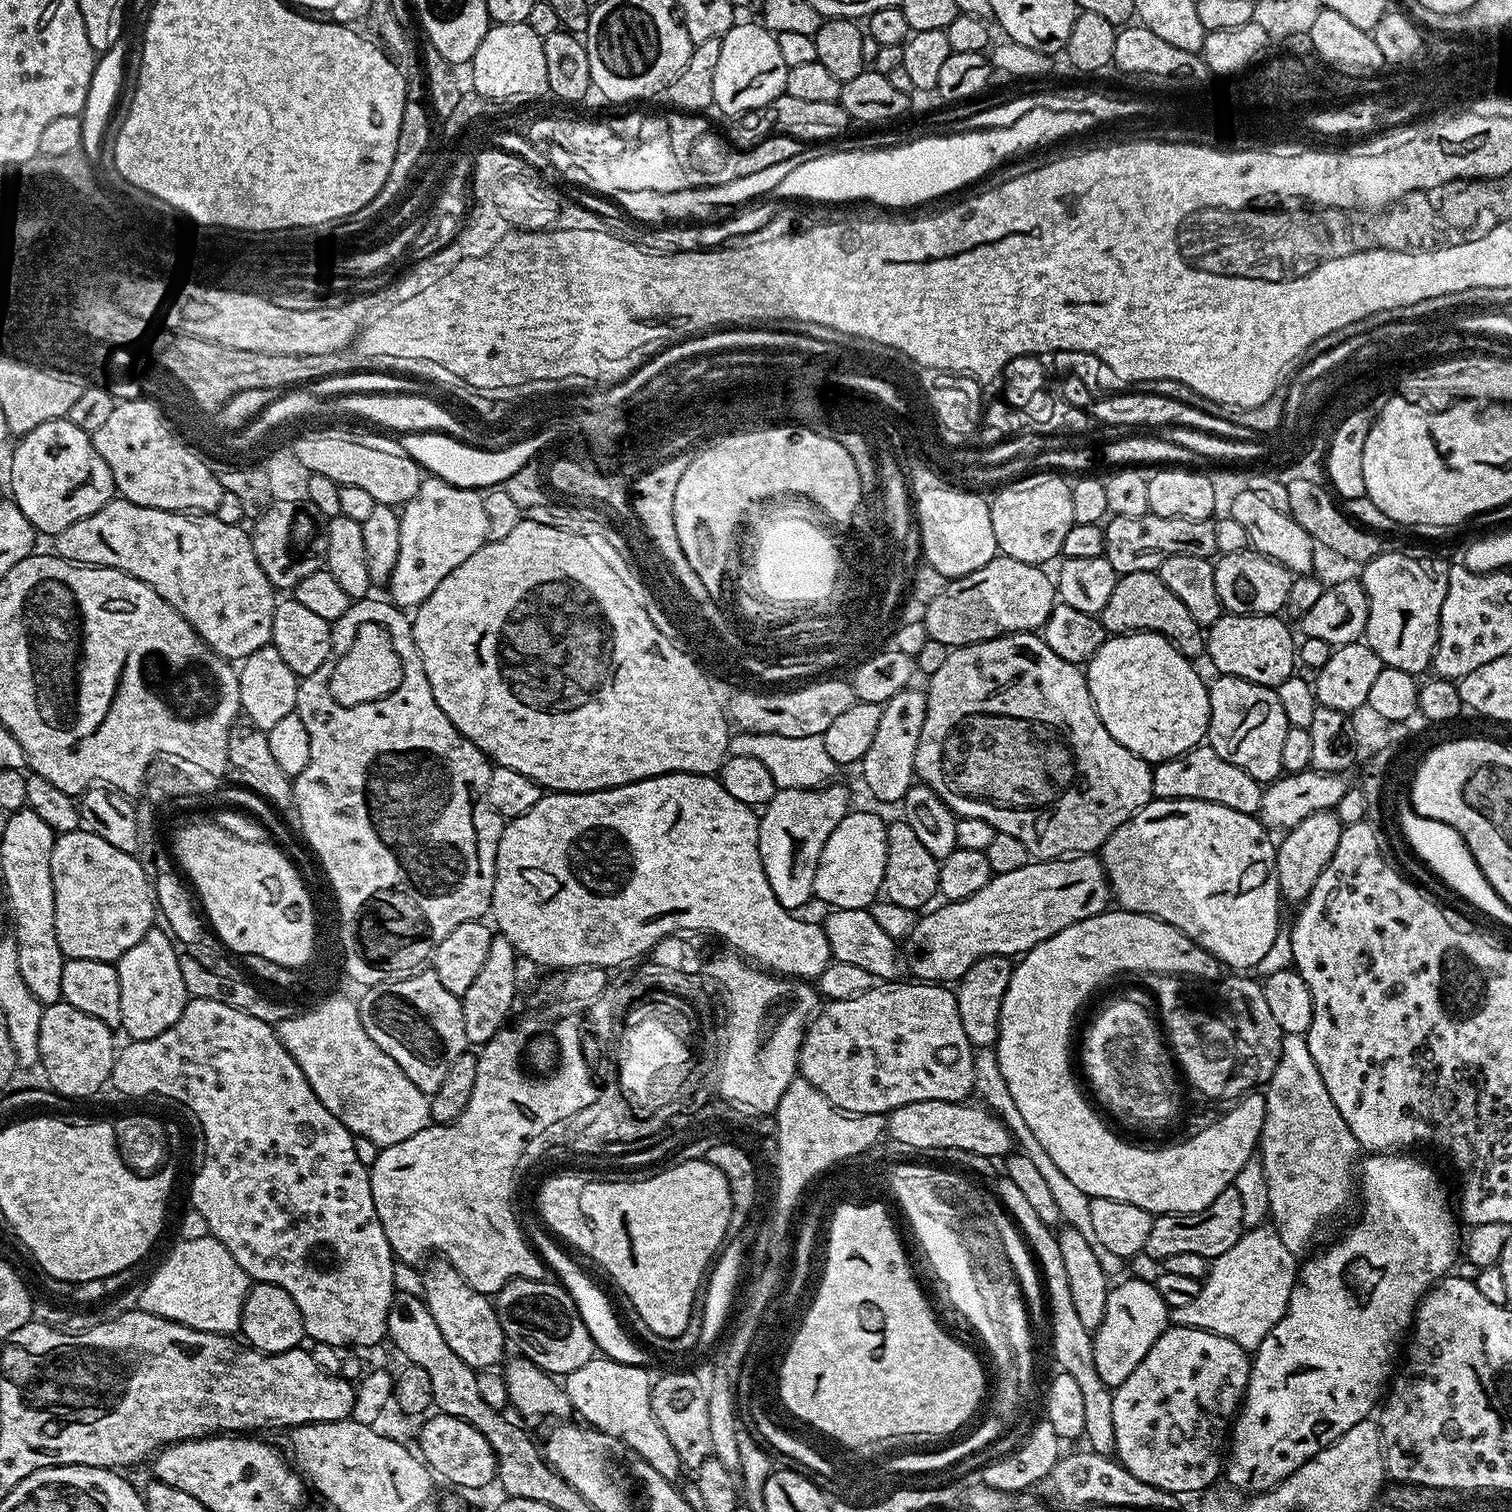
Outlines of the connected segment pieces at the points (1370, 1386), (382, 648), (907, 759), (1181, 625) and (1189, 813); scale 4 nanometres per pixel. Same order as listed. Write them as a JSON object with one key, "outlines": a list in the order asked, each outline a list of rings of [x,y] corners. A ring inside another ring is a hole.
{"outlines":[[[[1412,1154],[1365,1155],[1358,1164],[1358,1196],[1359,1192],[1361,1198],[1364,1199],[1364,1209],[1360,1212],[1360,1221],[1341,1240],[1334,1241],[1329,1248],[1322,1249],[1317,1256],[1309,1255],[1307,1257],[1309,1260],[1305,1264],[1303,1261],[1299,1265],[1296,1284],[1288,1299],[1286,1314],[1272,1327],[1270,1334],[1266,1334],[1264,1341],[1254,1349],[1254,1355],[1251,1357],[1252,1372],[1248,1376],[1248,1388],[1244,1391],[1238,1415],[1230,1429],[1230,1455],[1226,1460],[1226,1476],[1228,1472],[1228,1480],[1236,1488],[1267,1490],[1276,1487],[1287,1476],[1294,1474],[1294,1470],[1298,1470],[1303,1464],[1310,1462],[1310,1458],[1317,1456],[1322,1449],[1335,1444],[1338,1437],[1346,1434],[1346,1430],[1350,1430],[1350,1426],[1358,1426],[1358,1422],[1367,1420],[1373,1415],[1374,1409],[1381,1403],[1386,1392],[1386,1385],[1393,1375],[1394,1365],[1397,1363],[1398,1353],[1402,1348],[1399,1340],[1403,1341],[1409,1331],[1416,1305],[1432,1289],[1432,1285],[1436,1281],[1443,1280],[1451,1273],[1452,1265],[1458,1259],[1456,1247],[1459,1244],[1461,1247],[1462,1244],[1462,1232],[1460,1236],[1459,1230],[1456,1229],[1458,1216],[1453,1205],[1452,1208],[1448,1205],[1448,1196],[1444,1193],[1444,1188],[1440,1185],[1440,1180],[1430,1165],[1415,1160]]],[[[380,620],[357,622],[352,638],[346,643],[346,648],[338,650],[338,652],[330,652],[330,654],[336,654],[334,664],[330,666],[330,674],[326,678],[326,686],[332,690],[332,694],[349,702],[363,702],[370,698],[379,698],[382,694],[399,691],[400,672],[406,672],[406,670],[400,670],[400,668],[405,668],[405,663],[399,648],[394,647],[394,641],[395,637],[389,624],[384,624]]],[[[916,686],[903,688],[894,698],[883,705],[882,722],[878,722],[878,734],[870,742],[864,759],[858,765],[858,771],[864,775],[864,784],[876,800],[884,804],[899,805],[917,779],[916,751],[918,738],[922,738],[922,722],[926,722],[927,695]]],[[[1135,572],[1126,574],[1117,579],[1114,586],[1114,594],[1106,606],[1098,613],[1098,619],[1105,633],[1127,634],[1130,632],[1157,632],[1159,636],[1165,636],[1170,643],[1189,658],[1203,657],[1206,652],[1206,632],[1194,617],[1190,610],[1166,590],[1166,582],[1156,572]]],[[[1152,799],[1144,808],[1140,808],[1110,838],[1106,838],[1103,848],[1098,855],[1104,864],[1104,869],[1108,875],[1108,882],[1112,886],[1112,895],[1115,903],[1123,911],[1137,912],[1143,916],[1156,916],[1162,922],[1174,926],[1186,938],[1190,938],[1202,950],[1214,954],[1214,958],[1219,960],[1221,965],[1228,970],[1252,970],[1256,968],[1272,952],[1272,947],[1276,944],[1276,935],[1280,932],[1280,904],[1282,897],[1278,878],[1276,877],[1276,844],[1271,840],[1269,829],[1265,828],[1256,816],[1247,816],[1238,810],[1230,810],[1230,806],[1222,806],[1214,802],[1205,800],[1157,800]]]]}

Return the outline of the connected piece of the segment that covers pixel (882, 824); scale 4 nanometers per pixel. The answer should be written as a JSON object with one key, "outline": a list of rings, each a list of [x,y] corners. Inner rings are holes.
{"outline":[[[849,811],[838,826],[834,826],[834,834],[826,838],[826,846],[822,850],[822,858],[818,862],[818,874],[814,878],[814,896],[818,901],[834,908],[868,908],[881,895],[884,887],[884,871],[886,870],[886,838],[888,824],[880,816],[872,812]]]}

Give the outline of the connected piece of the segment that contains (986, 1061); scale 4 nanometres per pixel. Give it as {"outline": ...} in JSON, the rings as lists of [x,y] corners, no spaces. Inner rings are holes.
{"outline":[[[995,1047],[979,1049],[974,1055],[974,1092],[977,1097],[980,1095],[978,1100],[983,1107],[996,1113],[997,1118],[1011,1132],[1019,1151],[1028,1156],[1030,1162],[1034,1162],[1034,1167],[1041,1172],[1042,1179],[1047,1183],[1054,1202],[1058,1205],[1061,1221],[1067,1227],[1078,1230],[1078,1234],[1082,1234],[1082,1238],[1086,1238],[1086,1242],[1090,1242],[1090,1251],[1098,1258],[1098,1263],[1106,1275],[1110,1278],[1123,1277],[1125,1275],[1125,1257],[1106,1250],[1106,1246],[1098,1239],[1094,1231],[1094,1222],[1090,1218],[1089,1196],[1082,1190],[1078,1190],[1078,1186],[1074,1186],[1074,1182],[1070,1182],[1070,1178],[1066,1178],[1066,1174],[1062,1174],[1062,1170],[1058,1170],[1058,1166],[1054,1166],[1054,1158],[1050,1158],[1050,1154],[1046,1154],[1042,1142],[1038,1142],[1038,1138],[1034,1138],[1034,1134],[1030,1130],[1030,1126],[1026,1126],[1026,1118],[1022,1118],[1018,1106],[1014,1103],[1014,1097],[1010,1094],[1010,1086],[1006,1086],[1006,1078],[1002,1078],[1002,1066],[998,1066]]]}

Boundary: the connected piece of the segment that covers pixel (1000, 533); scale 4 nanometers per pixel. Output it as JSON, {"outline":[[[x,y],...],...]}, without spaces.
{"outline":[[[1040,470],[1036,476],[1028,476],[1017,484],[1008,484],[996,497],[991,497],[988,509],[990,510],[990,526],[994,526],[994,542],[999,555],[1018,558],[1018,562],[1026,562],[1037,566],[1047,565],[1047,560],[1052,560],[1063,553],[1066,534],[1070,534],[1073,524],[1076,523],[1074,507],[1071,502],[1072,484],[1064,481],[1060,474],[1049,474]]]}

